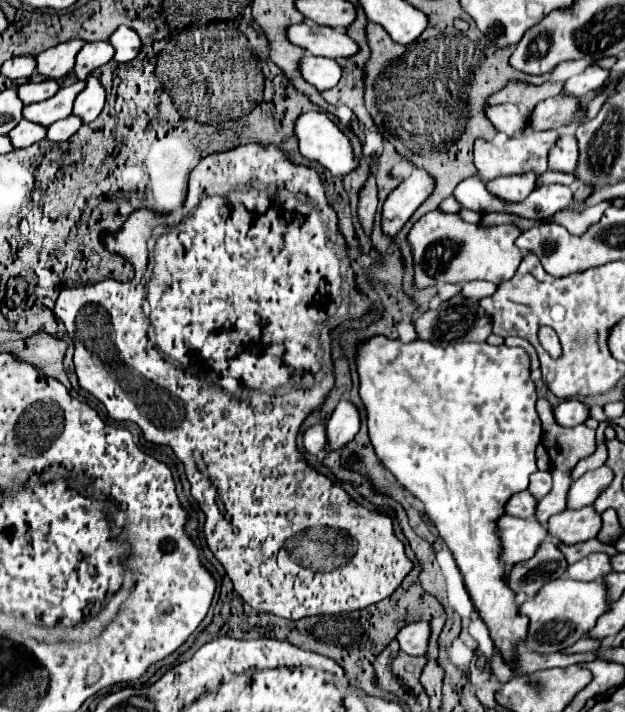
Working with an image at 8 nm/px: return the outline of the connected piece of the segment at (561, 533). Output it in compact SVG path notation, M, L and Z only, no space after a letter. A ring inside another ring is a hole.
M585 506L581 510L565 510L549 518L547 530L551 536L557 536L565 544L585 542L595 538L601 530L601 514L593 506Z

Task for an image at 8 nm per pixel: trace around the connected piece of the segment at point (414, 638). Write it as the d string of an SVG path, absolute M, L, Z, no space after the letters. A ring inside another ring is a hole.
M419 621L417 624L407 624L399 634L397 642L401 644L401 650L411 656L423 657L426 654L430 625L427 621Z

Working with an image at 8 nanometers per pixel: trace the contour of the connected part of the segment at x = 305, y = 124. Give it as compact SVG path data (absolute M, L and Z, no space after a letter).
M325 112L301 114L295 124L299 150L309 160L323 164L333 176L345 176L357 170L359 160L353 154L351 140Z

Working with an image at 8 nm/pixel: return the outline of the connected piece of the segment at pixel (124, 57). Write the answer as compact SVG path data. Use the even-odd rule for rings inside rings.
M127 26L117 28L111 34L109 42L115 48L115 58L113 60L117 60L117 62L131 62L133 56L137 56L141 52L141 38L139 38L139 34L135 30L127 28Z

